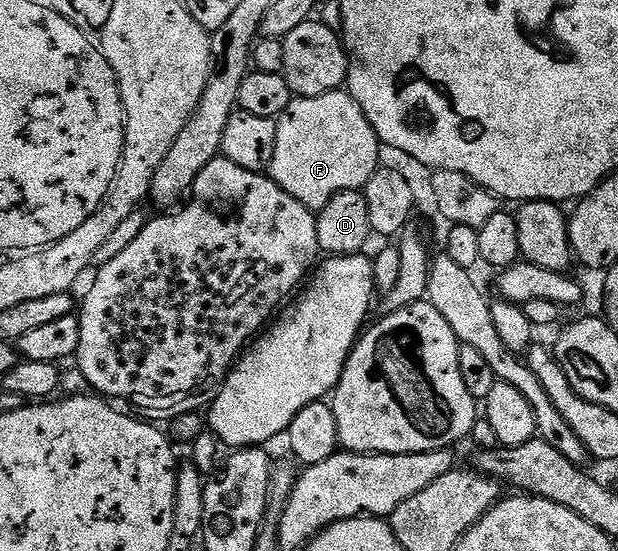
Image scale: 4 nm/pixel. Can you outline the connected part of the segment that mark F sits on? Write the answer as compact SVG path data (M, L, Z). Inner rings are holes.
M339 89L320 97L291 98L288 109L278 118L276 153L272 153L271 179L284 193L315 213L332 197L345 191L362 191L380 166L380 144L368 117L349 91Z

